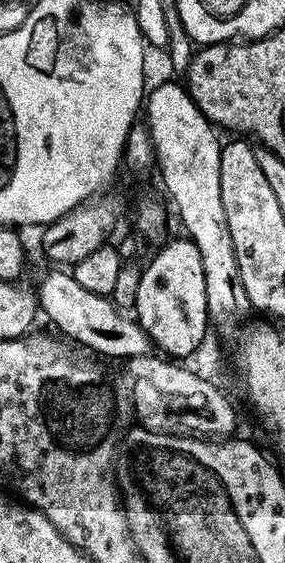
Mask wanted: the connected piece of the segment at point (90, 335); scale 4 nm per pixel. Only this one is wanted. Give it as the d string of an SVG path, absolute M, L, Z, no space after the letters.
M51 270L55 271L49 272L37 286L37 307L42 314L43 311L47 314L48 321L56 327L54 330L60 336L66 337L72 344L80 343L96 351L91 352L96 356L108 355L120 361L152 354L153 344L145 329L141 329L138 319L125 313L124 308L117 306L110 297L101 293L89 293L89 289L83 288L76 281L70 270Z

